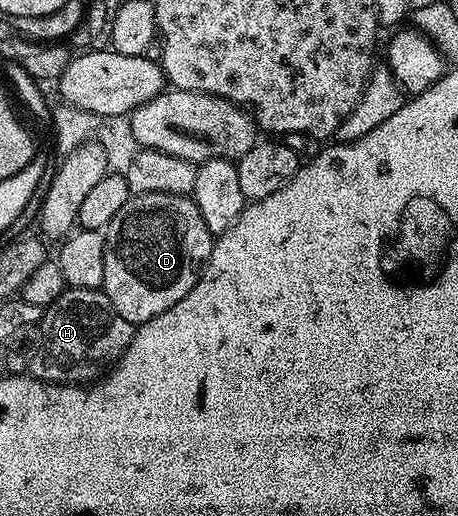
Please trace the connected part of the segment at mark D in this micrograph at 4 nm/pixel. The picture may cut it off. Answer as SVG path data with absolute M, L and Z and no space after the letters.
M140 192L117 210L117 218L105 229L105 282L101 291L113 302L113 310L132 326L138 326L165 314L169 306L177 306L199 280L211 253L213 237L190 195Z

